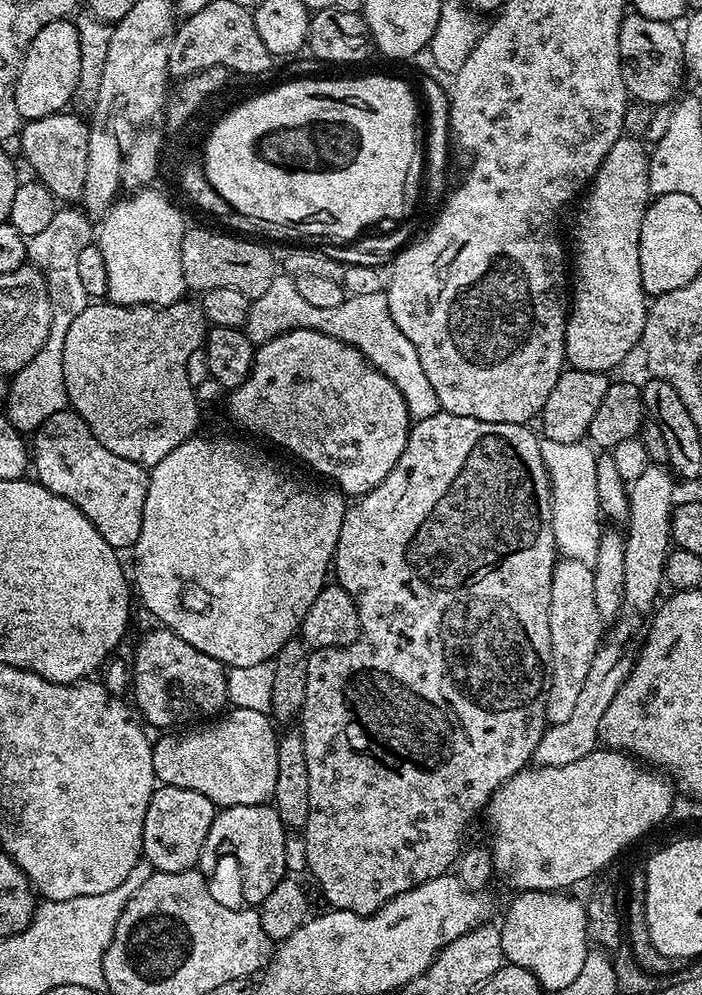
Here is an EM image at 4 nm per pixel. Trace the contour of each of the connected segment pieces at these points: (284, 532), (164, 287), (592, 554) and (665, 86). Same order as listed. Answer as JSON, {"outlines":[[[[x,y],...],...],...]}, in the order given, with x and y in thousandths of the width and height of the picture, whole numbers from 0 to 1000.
{"outlines":[[[[281,436],[259,444],[259,448],[242,452],[242,456],[231,460],[231,464],[218,466],[214,470],[208,509],[202,513],[202,533],[197,537],[197,545],[185,555],[188,558],[185,579],[191,584],[191,595],[198,606],[201,603],[207,613],[214,618],[224,619],[228,622],[224,624],[232,630],[254,637],[259,645],[271,645],[276,653],[299,657],[299,661],[325,671],[368,669],[368,665],[387,663],[402,653],[403,647],[426,636],[427,626],[433,623],[436,613],[442,613],[447,601],[453,601],[453,597],[460,593],[476,567],[481,537],[487,533],[487,521],[493,514],[493,499],[483,490],[456,486],[426,482],[425,479],[393,470],[392,464],[379,455],[369,454],[365,450],[346,450],[345,447],[335,446],[319,438]]],[[[194,191],[184,201],[170,200],[140,225],[140,244],[145,259],[151,259],[152,301],[162,306],[214,306],[238,308],[264,296],[265,286],[259,275],[259,239],[265,232],[262,217],[228,193]]],[[[769,442],[774,466],[786,490],[785,528],[796,556],[809,563],[843,569],[852,559],[853,543],[860,534],[849,491],[849,459],[842,447]]],[[[905,14],[890,15],[883,24],[880,46],[883,58],[889,65],[889,81],[895,87],[895,95],[902,102],[917,107],[946,105],[964,99],[970,91],[969,83],[977,80],[974,66],[974,46],[970,33],[963,32],[949,20],[933,20]]]]}

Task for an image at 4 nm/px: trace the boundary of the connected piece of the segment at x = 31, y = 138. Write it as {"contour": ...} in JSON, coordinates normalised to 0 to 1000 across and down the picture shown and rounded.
{"contour":[[[93,111],[80,114],[77,117],[67,117],[58,121],[38,122],[26,134],[28,149],[40,160],[40,165],[47,169],[50,180],[71,190],[74,196],[85,203],[108,203],[118,198],[120,180],[123,179],[123,159],[125,158],[125,131],[127,126],[120,125],[103,114],[103,111]]]}

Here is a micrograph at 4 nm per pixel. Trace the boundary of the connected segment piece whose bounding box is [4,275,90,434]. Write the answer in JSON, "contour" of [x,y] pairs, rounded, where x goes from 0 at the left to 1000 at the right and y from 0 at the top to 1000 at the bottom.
{"contour":[[[105,276],[103,278],[103,285],[97,285],[97,289],[91,289],[91,306],[71,306],[73,324],[66,344],[61,346],[61,350],[53,354],[51,358],[40,366],[34,367],[24,376],[19,377],[13,385],[11,398],[6,405],[7,418],[30,435],[37,436],[51,433],[53,430],[57,430],[60,424],[66,424],[67,420],[71,420],[73,416],[85,415],[95,411],[98,405],[93,384],[94,337],[95,333],[100,332],[101,325],[111,320],[113,316],[117,316],[117,313],[127,305],[128,299],[123,295],[123,291],[118,290],[117,283],[111,276]]]}

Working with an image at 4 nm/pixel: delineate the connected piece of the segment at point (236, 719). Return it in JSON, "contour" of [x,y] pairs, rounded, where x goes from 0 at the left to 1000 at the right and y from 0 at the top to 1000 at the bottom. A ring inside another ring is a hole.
{"contour":[[[326,711],[318,718],[295,725],[289,730],[279,730],[255,738],[224,739],[228,741],[221,741],[217,750],[224,785],[229,789],[282,794],[282,798],[293,798],[293,802],[301,804],[325,800],[325,808],[383,807],[390,798],[390,785],[396,782],[396,740],[395,737],[387,737],[387,730],[390,731],[389,725],[375,716]]]}

